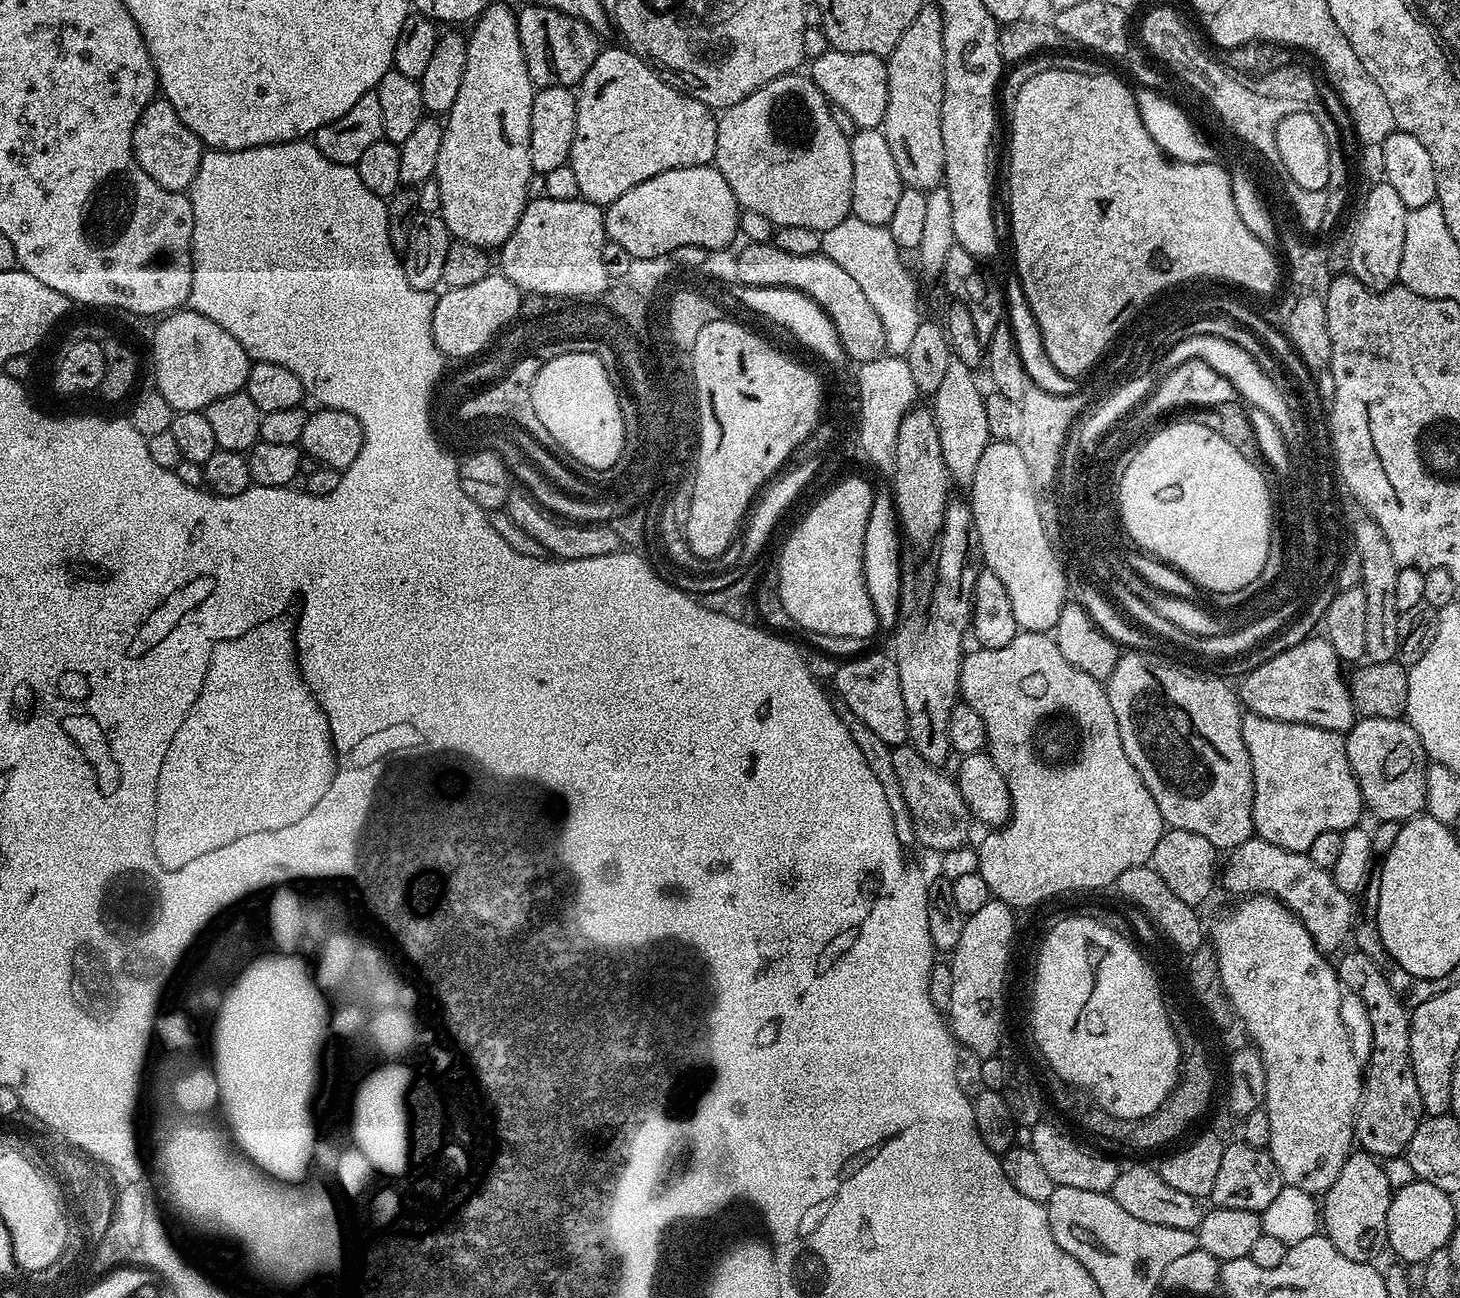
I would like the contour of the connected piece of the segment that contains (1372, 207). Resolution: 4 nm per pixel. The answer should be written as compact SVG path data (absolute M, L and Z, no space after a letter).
M1386 182L1373 184L1367 189L1356 229L1351 229L1349 265L1351 275L1362 281L1373 292L1384 292L1399 281L1402 266L1402 246L1406 239L1408 207L1398 198L1394 186Z

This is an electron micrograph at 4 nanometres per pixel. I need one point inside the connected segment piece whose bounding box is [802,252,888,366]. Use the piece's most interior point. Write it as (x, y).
(860, 330)

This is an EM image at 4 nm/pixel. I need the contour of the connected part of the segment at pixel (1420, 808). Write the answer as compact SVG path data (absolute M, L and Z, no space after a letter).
M1357 719L1346 734L1350 770L1360 787L1365 809L1380 820L1403 822L1425 811L1427 770L1430 765L1418 734L1407 719Z

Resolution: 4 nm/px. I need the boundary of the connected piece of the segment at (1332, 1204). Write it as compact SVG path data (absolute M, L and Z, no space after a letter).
M1363 1150L1353 1151L1346 1158L1338 1178L1330 1190L1322 1196L1322 1232L1346 1258L1362 1260L1373 1259L1376 1243L1384 1236L1386 1214L1390 1210L1393 1189L1386 1182L1384 1165L1377 1157Z

